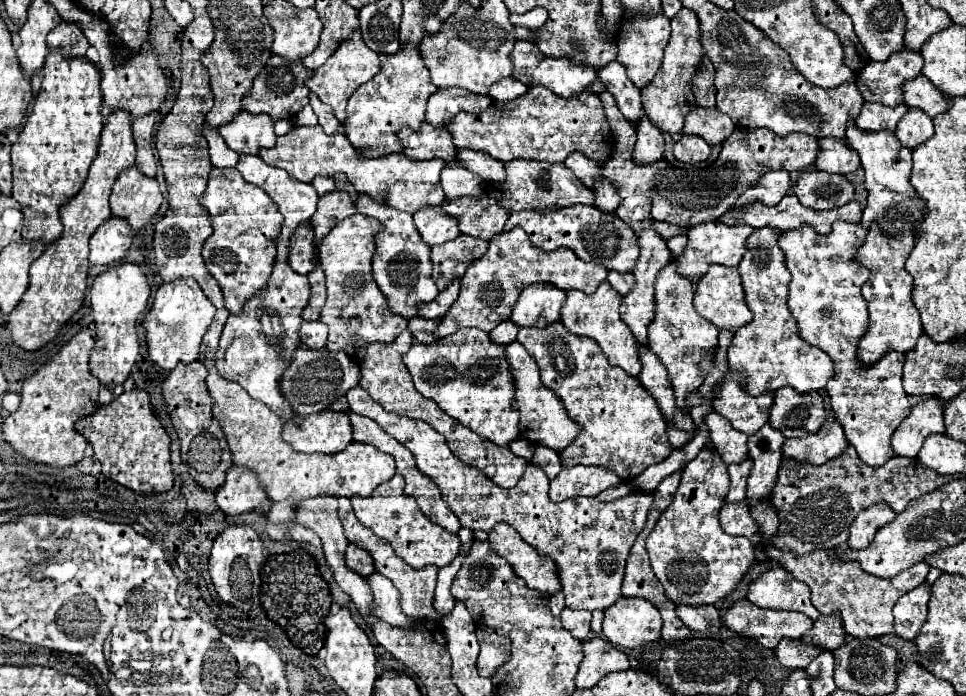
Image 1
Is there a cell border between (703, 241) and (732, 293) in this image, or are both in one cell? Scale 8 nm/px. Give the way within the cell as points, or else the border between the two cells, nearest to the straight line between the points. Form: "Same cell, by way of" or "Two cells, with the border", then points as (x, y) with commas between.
Two cells, with the border (695, 284), (697, 284), (699, 278), (703, 277), (703, 274), (707, 273), (707, 270), (710, 268), (710, 265), (718, 264), (738, 268)

